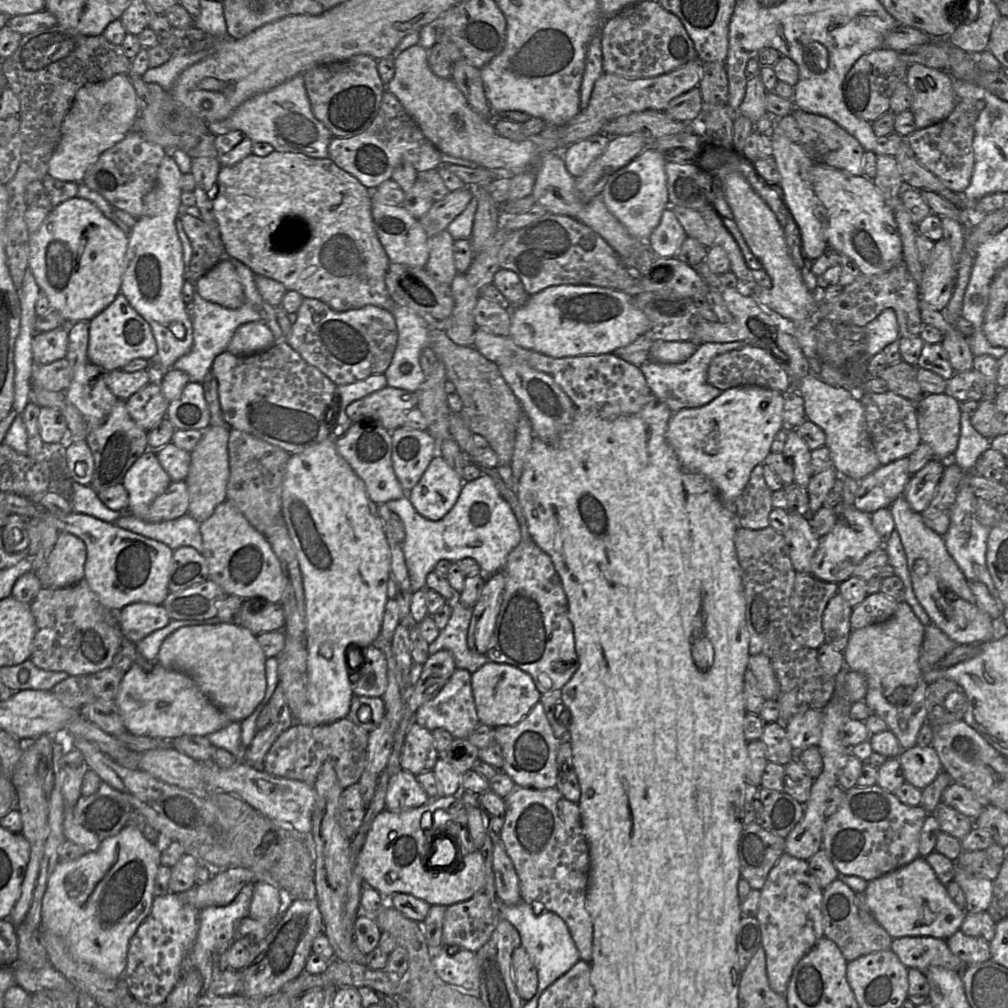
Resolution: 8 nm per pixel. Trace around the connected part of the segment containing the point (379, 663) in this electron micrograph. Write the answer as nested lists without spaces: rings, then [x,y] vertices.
[[[369,645],[361,649],[363,656],[363,664],[361,667],[354,670],[354,674],[350,674],[351,669],[349,668],[349,677],[352,683],[352,691],[355,696],[365,696],[365,697],[382,697],[387,689],[388,677],[387,677],[387,661],[382,653],[382,651],[375,645]]]

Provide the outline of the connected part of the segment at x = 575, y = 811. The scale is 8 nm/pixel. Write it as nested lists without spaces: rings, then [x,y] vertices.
[[[515,785],[503,799],[505,819],[499,839],[518,876],[521,901],[559,915],[568,926],[580,959],[590,962],[593,925],[586,909],[589,845],[578,803],[567,800],[556,787],[533,789]]]

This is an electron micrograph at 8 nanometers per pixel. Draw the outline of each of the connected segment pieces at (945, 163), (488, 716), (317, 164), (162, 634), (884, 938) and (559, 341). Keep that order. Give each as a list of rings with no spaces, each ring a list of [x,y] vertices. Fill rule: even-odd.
[[[957,100],[946,119],[929,127],[916,129],[908,136],[908,143],[921,165],[939,178],[948,189],[958,194],[962,194],[971,181],[974,168],[974,125],[984,106],[984,101]]]
[[[489,661],[472,674],[471,684],[478,719],[492,728],[519,723],[541,696],[531,676],[510,664]]]
[[[273,151],[265,157],[256,156],[253,153],[232,166],[222,166],[217,177],[216,195],[213,200],[213,213],[219,226],[220,236],[224,248],[224,257],[233,258],[246,265],[255,275],[262,275],[282,283],[287,291],[296,291],[303,298],[317,299],[331,309],[337,312],[344,312],[353,309],[360,309],[365,306],[376,306],[391,312],[396,306],[391,299],[385,284],[385,277],[388,271],[390,261],[378,239],[376,228],[372,217],[372,191],[364,187],[355,177],[346,171],[339,168],[329,158],[312,158],[305,154],[292,152],[278,152]],[[297,226],[300,231],[293,230],[291,236],[286,237],[286,233],[290,227]],[[280,238],[283,244],[291,246],[302,239],[308,240],[301,246],[293,247],[294,250],[299,249],[298,252],[291,252],[292,247],[274,247],[274,243]]]
[[[217,617],[205,620],[171,620],[165,627],[155,630],[148,636],[135,643],[138,654],[150,662],[155,662],[162,642],[175,630],[184,626],[202,626],[221,623]]]
[[[840,878],[823,891],[822,915],[824,936],[839,947],[848,962],[891,947],[893,938],[878,922],[862,921],[857,907],[856,892]]]
[[[557,285],[531,295],[520,307],[511,310],[509,337],[524,349],[551,357],[599,355],[614,353],[634,342],[650,329],[645,313],[633,303],[633,297],[624,291],[591,285]]]

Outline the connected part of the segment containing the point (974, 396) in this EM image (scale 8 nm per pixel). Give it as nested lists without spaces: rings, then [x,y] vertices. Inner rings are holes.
[[[971,369],[966,372],[954,373],[953,377],[946,381],[944,394],[953,397],[960,403],[967,400],[980,402],[985,386],[985,377],[975,369]]]

